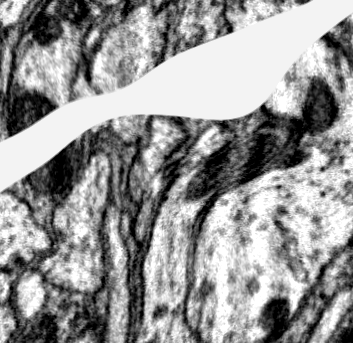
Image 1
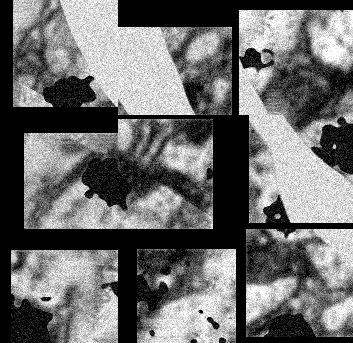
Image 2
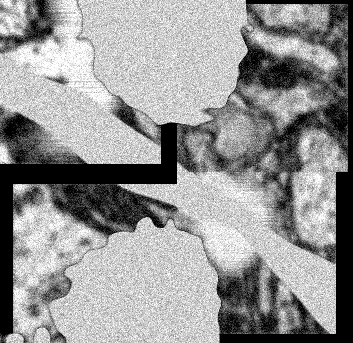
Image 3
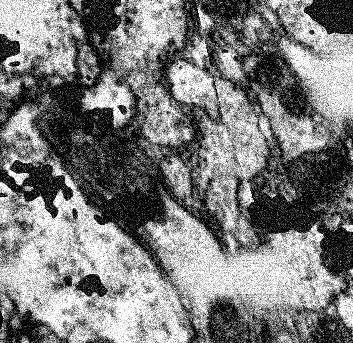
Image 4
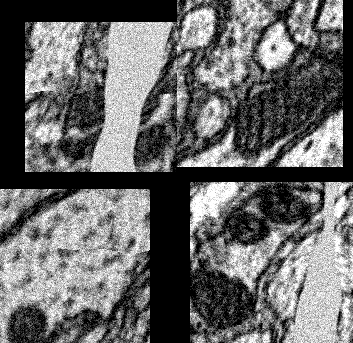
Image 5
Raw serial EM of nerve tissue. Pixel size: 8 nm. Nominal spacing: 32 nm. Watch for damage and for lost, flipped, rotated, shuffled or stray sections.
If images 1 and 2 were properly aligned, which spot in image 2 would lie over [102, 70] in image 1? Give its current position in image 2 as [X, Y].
[53, 28]

